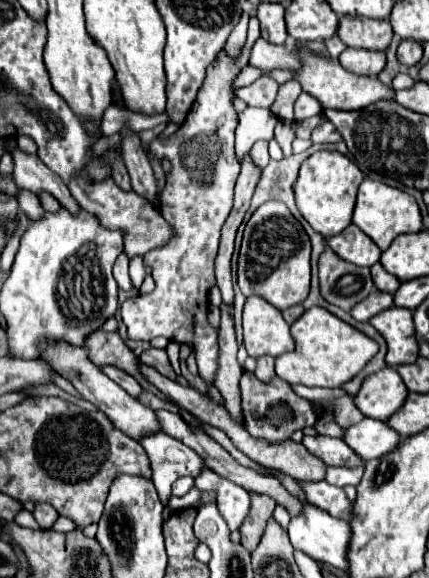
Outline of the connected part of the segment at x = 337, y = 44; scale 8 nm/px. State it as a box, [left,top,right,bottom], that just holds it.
[325,34,347,58]

